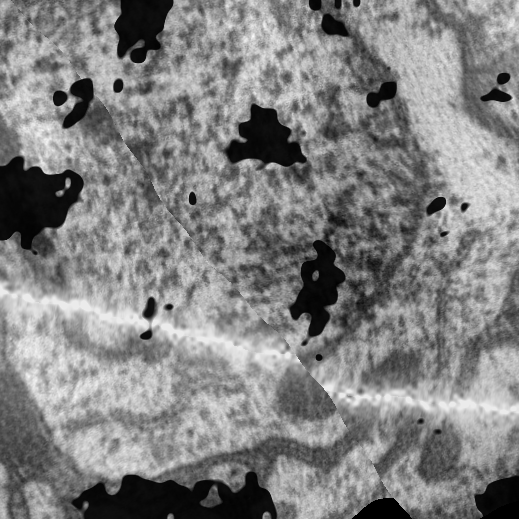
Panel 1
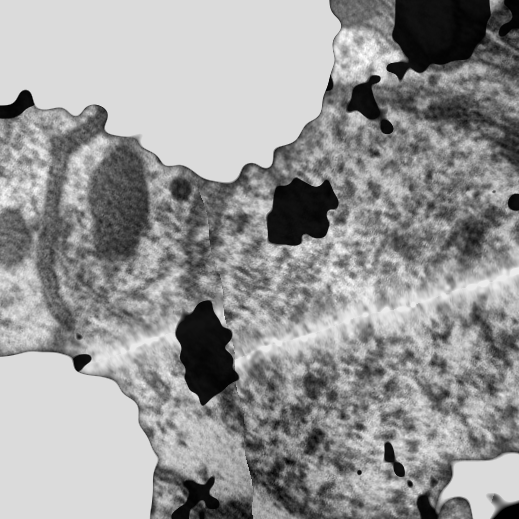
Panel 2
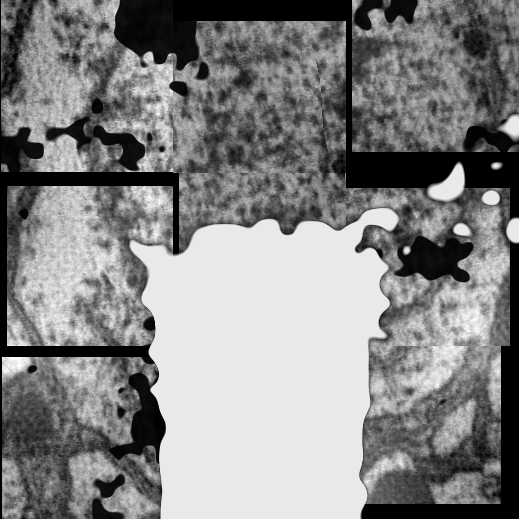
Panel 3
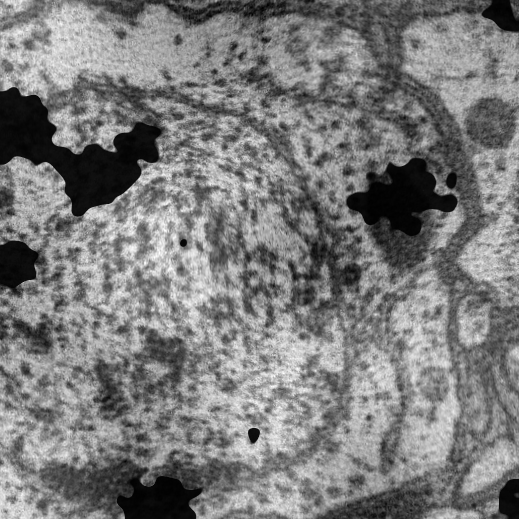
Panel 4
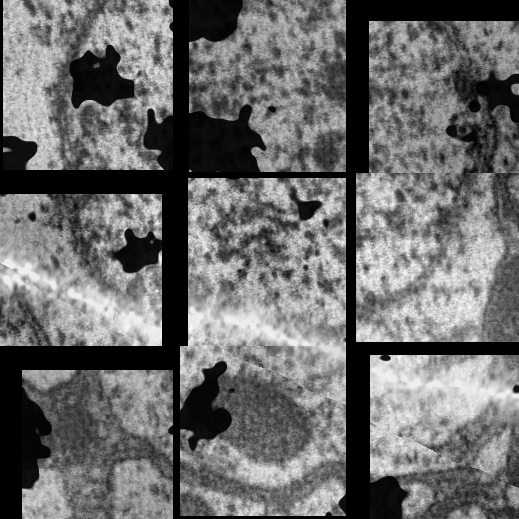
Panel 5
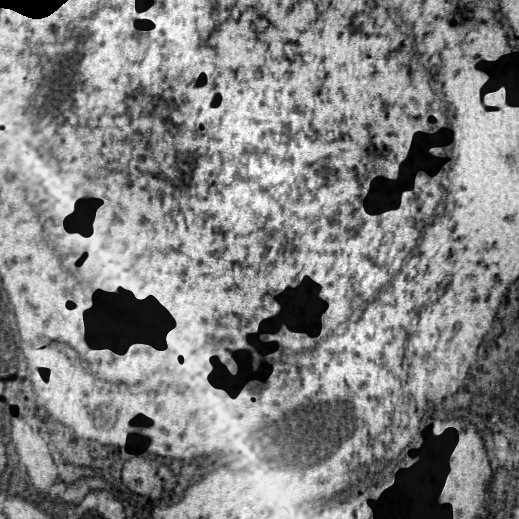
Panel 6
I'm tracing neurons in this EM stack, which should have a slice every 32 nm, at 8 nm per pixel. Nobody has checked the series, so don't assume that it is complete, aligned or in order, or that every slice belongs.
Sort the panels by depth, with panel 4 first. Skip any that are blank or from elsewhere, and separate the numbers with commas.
4, 6, 2, 1, 5, 3

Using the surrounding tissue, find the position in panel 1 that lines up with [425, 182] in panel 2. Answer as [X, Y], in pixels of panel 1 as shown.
[95, 203]

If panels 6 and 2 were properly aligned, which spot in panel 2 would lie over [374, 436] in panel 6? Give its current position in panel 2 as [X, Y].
[84, 256]

